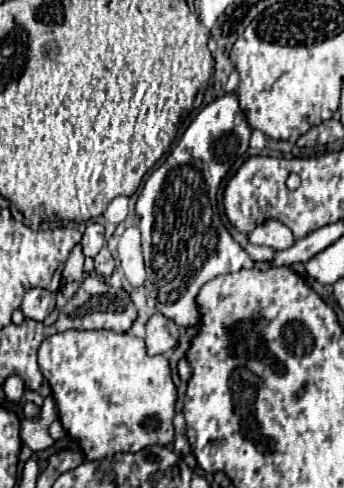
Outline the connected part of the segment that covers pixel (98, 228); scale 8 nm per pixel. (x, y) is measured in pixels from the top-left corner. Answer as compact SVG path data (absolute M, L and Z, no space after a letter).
M88 223L86 231L82 235L82 247L86 257L96 257L100 249L104 247L106 237L104 237L104 227L100 223Z

